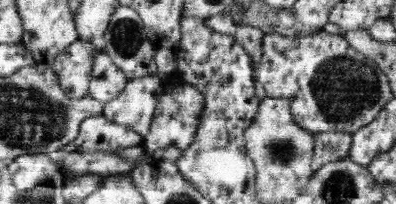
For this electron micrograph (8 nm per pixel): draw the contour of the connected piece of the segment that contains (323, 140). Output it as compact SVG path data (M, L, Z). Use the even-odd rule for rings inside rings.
M334 131L316 133L316 147L311 162L313 172L326 162L349 157L351 144L353 144L352 133L335 133Z

